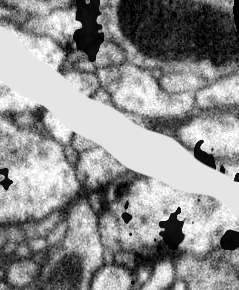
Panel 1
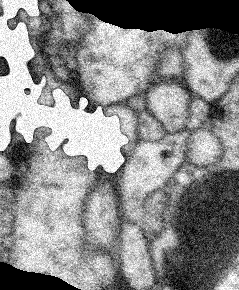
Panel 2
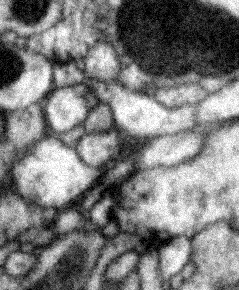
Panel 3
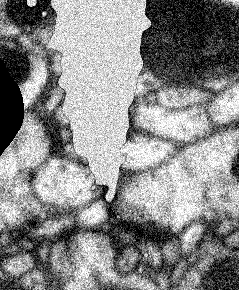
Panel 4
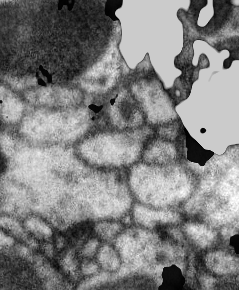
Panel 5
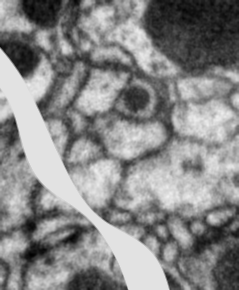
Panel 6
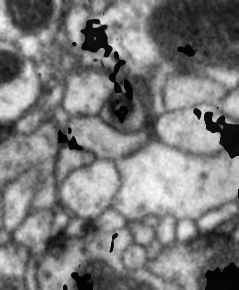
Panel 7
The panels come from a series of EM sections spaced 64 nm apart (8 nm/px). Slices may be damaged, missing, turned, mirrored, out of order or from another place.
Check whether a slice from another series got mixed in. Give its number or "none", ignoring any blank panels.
none

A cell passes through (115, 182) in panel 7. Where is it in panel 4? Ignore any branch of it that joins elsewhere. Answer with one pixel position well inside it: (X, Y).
(62, 182)

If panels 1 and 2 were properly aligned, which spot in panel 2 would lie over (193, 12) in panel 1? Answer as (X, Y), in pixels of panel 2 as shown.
(223, 244)

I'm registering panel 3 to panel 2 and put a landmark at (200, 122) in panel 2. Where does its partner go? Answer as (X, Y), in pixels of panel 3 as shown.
(77, 73)

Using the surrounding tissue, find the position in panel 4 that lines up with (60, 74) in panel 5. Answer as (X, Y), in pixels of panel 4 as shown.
(178, 74)

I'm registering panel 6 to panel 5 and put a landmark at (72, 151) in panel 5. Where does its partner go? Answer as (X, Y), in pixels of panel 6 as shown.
(179, 144)

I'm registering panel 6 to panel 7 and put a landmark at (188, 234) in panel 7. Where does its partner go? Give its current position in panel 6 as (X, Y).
(201, 228)

